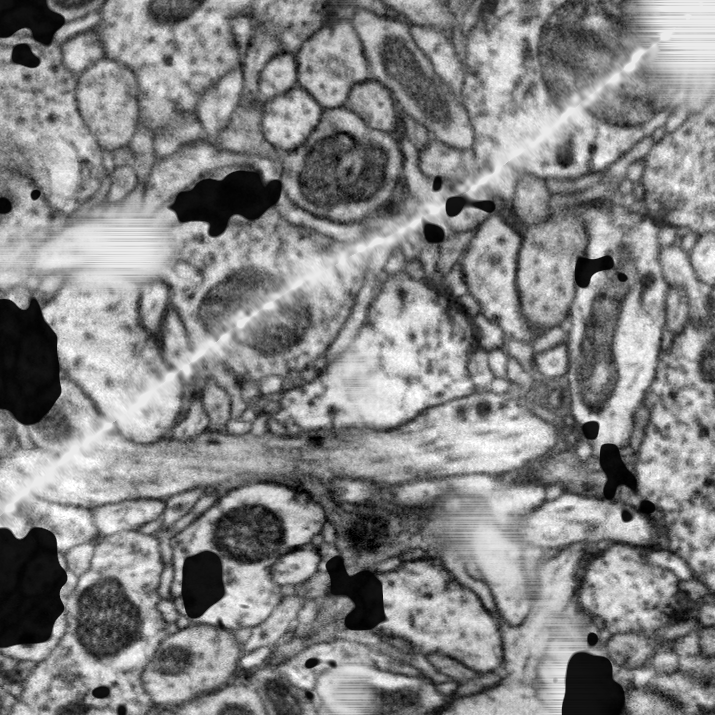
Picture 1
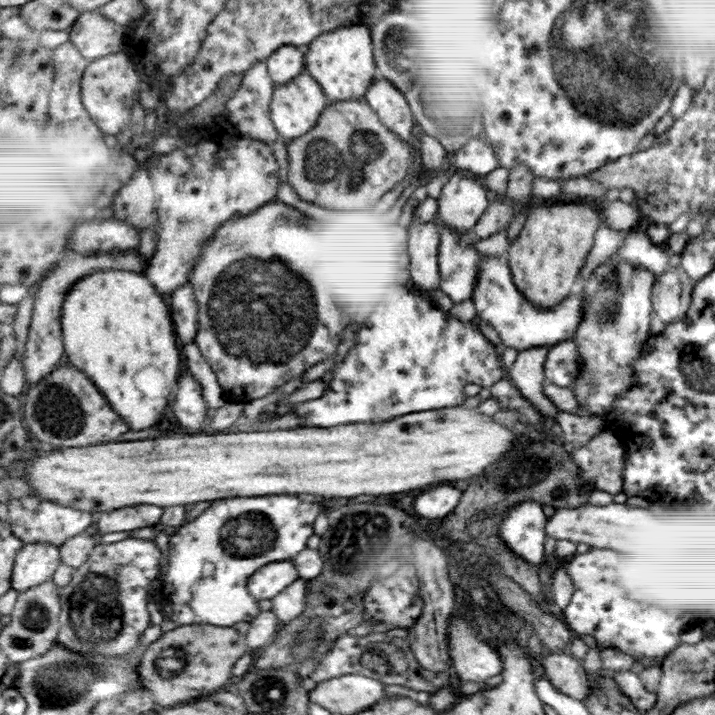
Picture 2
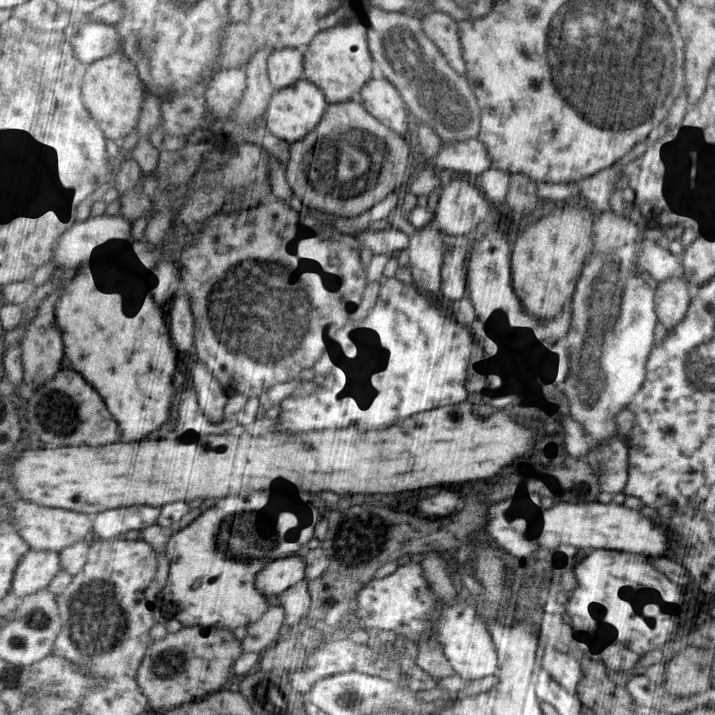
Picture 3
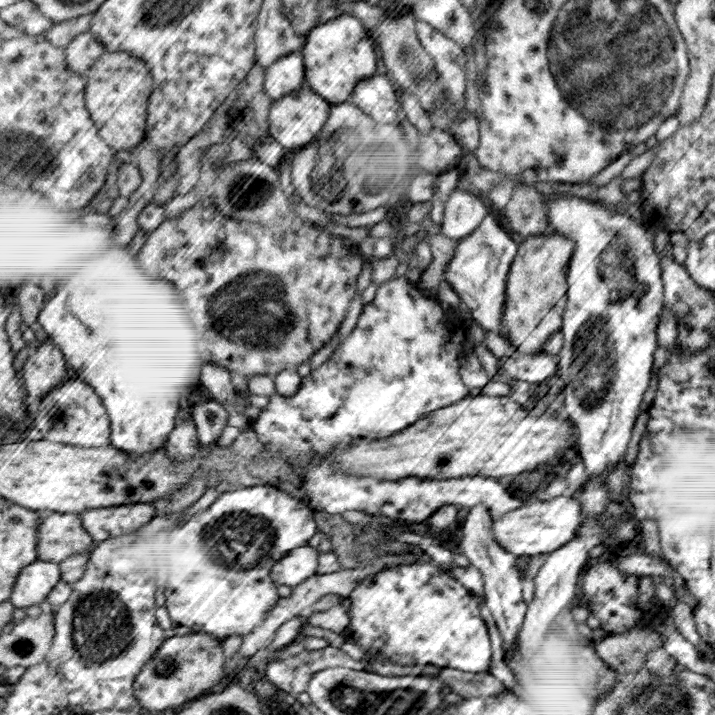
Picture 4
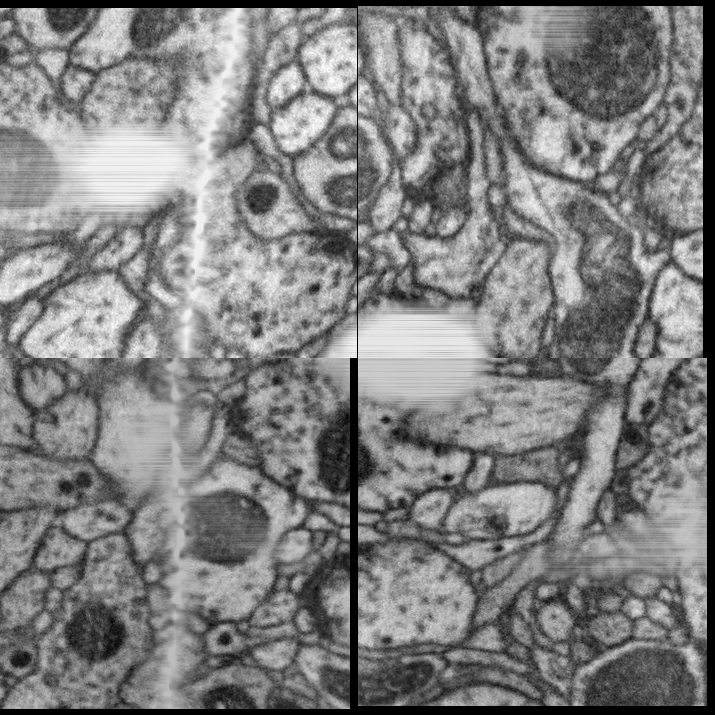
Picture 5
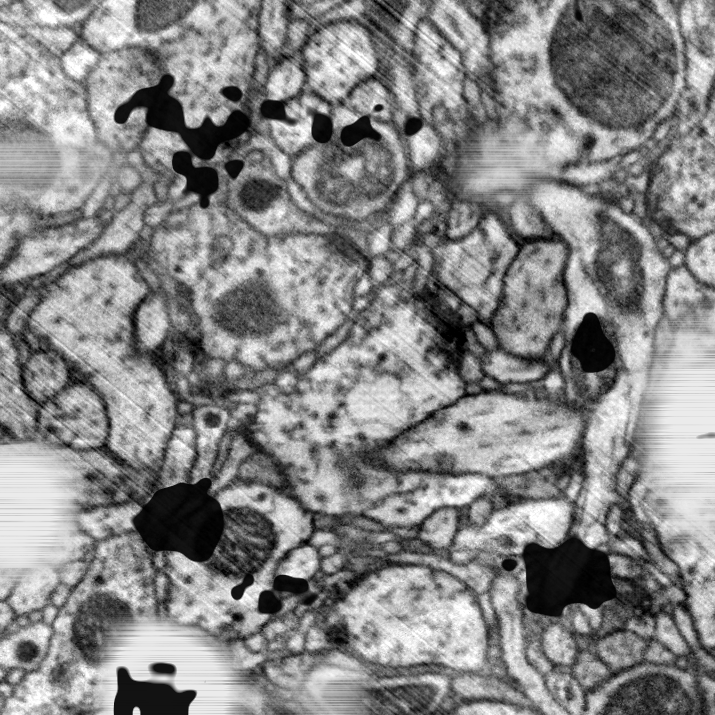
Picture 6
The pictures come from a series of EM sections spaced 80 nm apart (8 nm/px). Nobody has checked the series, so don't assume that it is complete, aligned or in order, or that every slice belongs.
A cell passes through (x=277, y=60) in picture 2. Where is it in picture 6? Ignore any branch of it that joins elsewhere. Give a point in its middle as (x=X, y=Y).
(x=286, y=81)

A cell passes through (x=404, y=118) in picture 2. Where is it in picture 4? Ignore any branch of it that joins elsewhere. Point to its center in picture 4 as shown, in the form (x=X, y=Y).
(x=376, y=96)

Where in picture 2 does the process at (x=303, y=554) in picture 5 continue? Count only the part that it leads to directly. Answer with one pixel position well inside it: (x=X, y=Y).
(x=270, y=582)

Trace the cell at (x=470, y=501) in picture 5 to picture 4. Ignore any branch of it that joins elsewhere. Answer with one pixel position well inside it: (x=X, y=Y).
(x=541, y=528)

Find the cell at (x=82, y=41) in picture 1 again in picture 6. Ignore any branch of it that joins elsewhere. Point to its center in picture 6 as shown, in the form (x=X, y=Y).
(x=78, y=62)

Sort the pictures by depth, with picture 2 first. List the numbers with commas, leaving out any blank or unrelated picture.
2, 3, 1, 4, 6, 5

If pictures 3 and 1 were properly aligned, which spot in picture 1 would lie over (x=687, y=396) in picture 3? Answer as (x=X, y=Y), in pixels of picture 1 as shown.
(x=694, y=391)

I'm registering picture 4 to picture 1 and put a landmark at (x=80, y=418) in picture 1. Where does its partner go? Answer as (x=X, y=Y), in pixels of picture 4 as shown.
(x=85, y=411)

